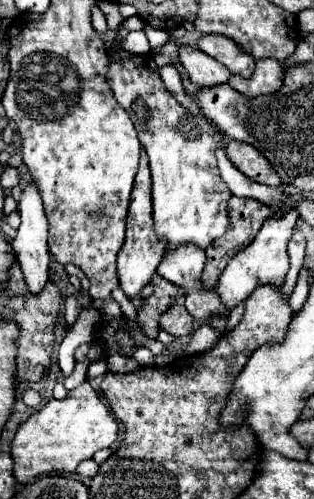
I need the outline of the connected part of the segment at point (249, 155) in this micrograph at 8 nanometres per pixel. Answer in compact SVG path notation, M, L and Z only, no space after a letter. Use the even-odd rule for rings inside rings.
M228 141L226 157L232 161L236 169L240 169L252 181L258 181L264 185L280 185L280 177L270 165L270 161L252 145L242 141Z

